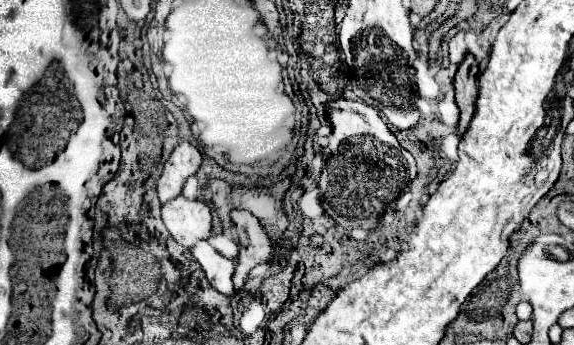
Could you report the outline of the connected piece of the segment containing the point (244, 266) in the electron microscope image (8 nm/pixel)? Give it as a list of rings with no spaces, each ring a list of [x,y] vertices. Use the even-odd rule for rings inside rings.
[[[234,209],[230,213],[230,217],[232,217],[234,229],[238,233],[238,257],[234,261],[236,269],[234,269],[232,281],[234,281],[236,289],[242,289],[250,269],[272,259],[272,243],[264,235],[262,225],[258,223],[258,219],[252,213]]]

